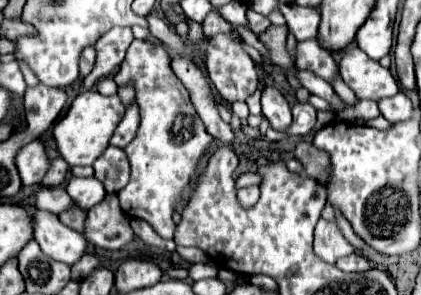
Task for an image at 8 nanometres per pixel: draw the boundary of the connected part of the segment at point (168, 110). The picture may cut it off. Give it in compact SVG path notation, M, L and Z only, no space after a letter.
M132 41L113 79L118 87L134 81L136 99L140 105L138 133L124 149L132 165L132 177L130 183L118 193L120 207L130 217L148 221L160 237L172 239L176 229L172 213L180 207L178 201L190 187L196 175L196 165L206 147L212 143L212 135L206 133L188 91L172 73L168 51L160 43Z

